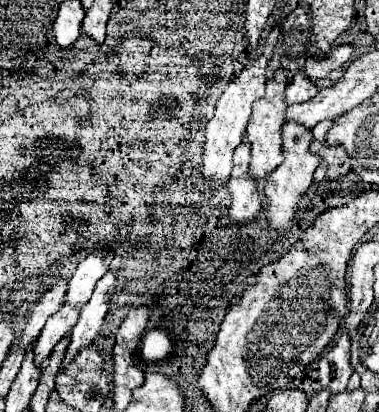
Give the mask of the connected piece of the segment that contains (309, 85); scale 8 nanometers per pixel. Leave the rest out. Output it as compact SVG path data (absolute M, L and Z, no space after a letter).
M297 73L291 81L291 85L287 87L285 99L291 105L291 103L305 103L307 99L311 99L315 95L317 95L317 89L315 89L313 81L309 81L303 73Z

